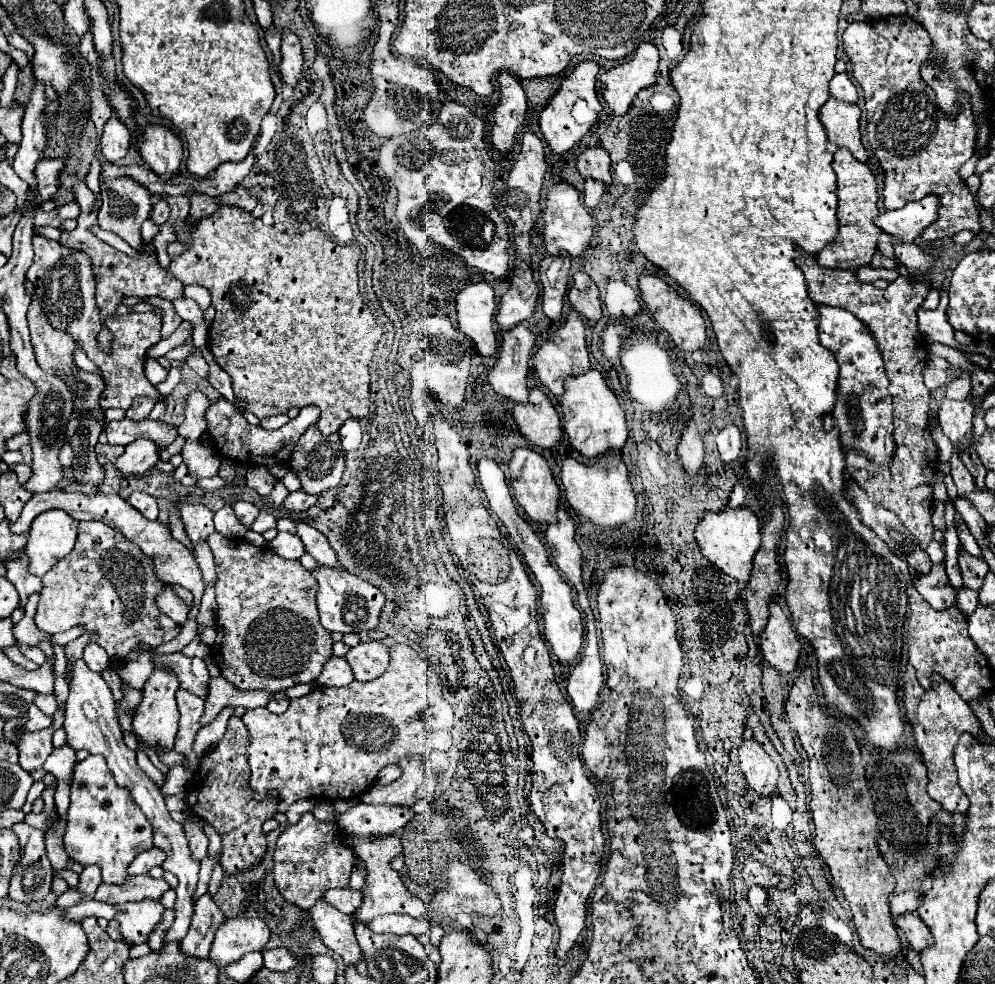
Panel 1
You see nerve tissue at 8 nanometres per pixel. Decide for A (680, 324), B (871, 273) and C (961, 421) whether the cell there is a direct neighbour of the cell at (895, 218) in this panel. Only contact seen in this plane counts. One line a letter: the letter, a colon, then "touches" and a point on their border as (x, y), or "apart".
A: apart
B: apart
C: apart

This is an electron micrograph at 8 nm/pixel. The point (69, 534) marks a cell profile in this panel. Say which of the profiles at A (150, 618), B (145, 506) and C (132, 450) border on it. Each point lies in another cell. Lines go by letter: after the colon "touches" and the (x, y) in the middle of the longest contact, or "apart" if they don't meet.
A: touches (65, 555)
B: apart
C: apart

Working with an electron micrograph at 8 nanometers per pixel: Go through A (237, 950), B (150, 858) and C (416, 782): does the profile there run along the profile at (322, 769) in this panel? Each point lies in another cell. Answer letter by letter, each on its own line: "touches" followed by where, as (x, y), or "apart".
A: apart
B: apart
C: touches (410, 756)

